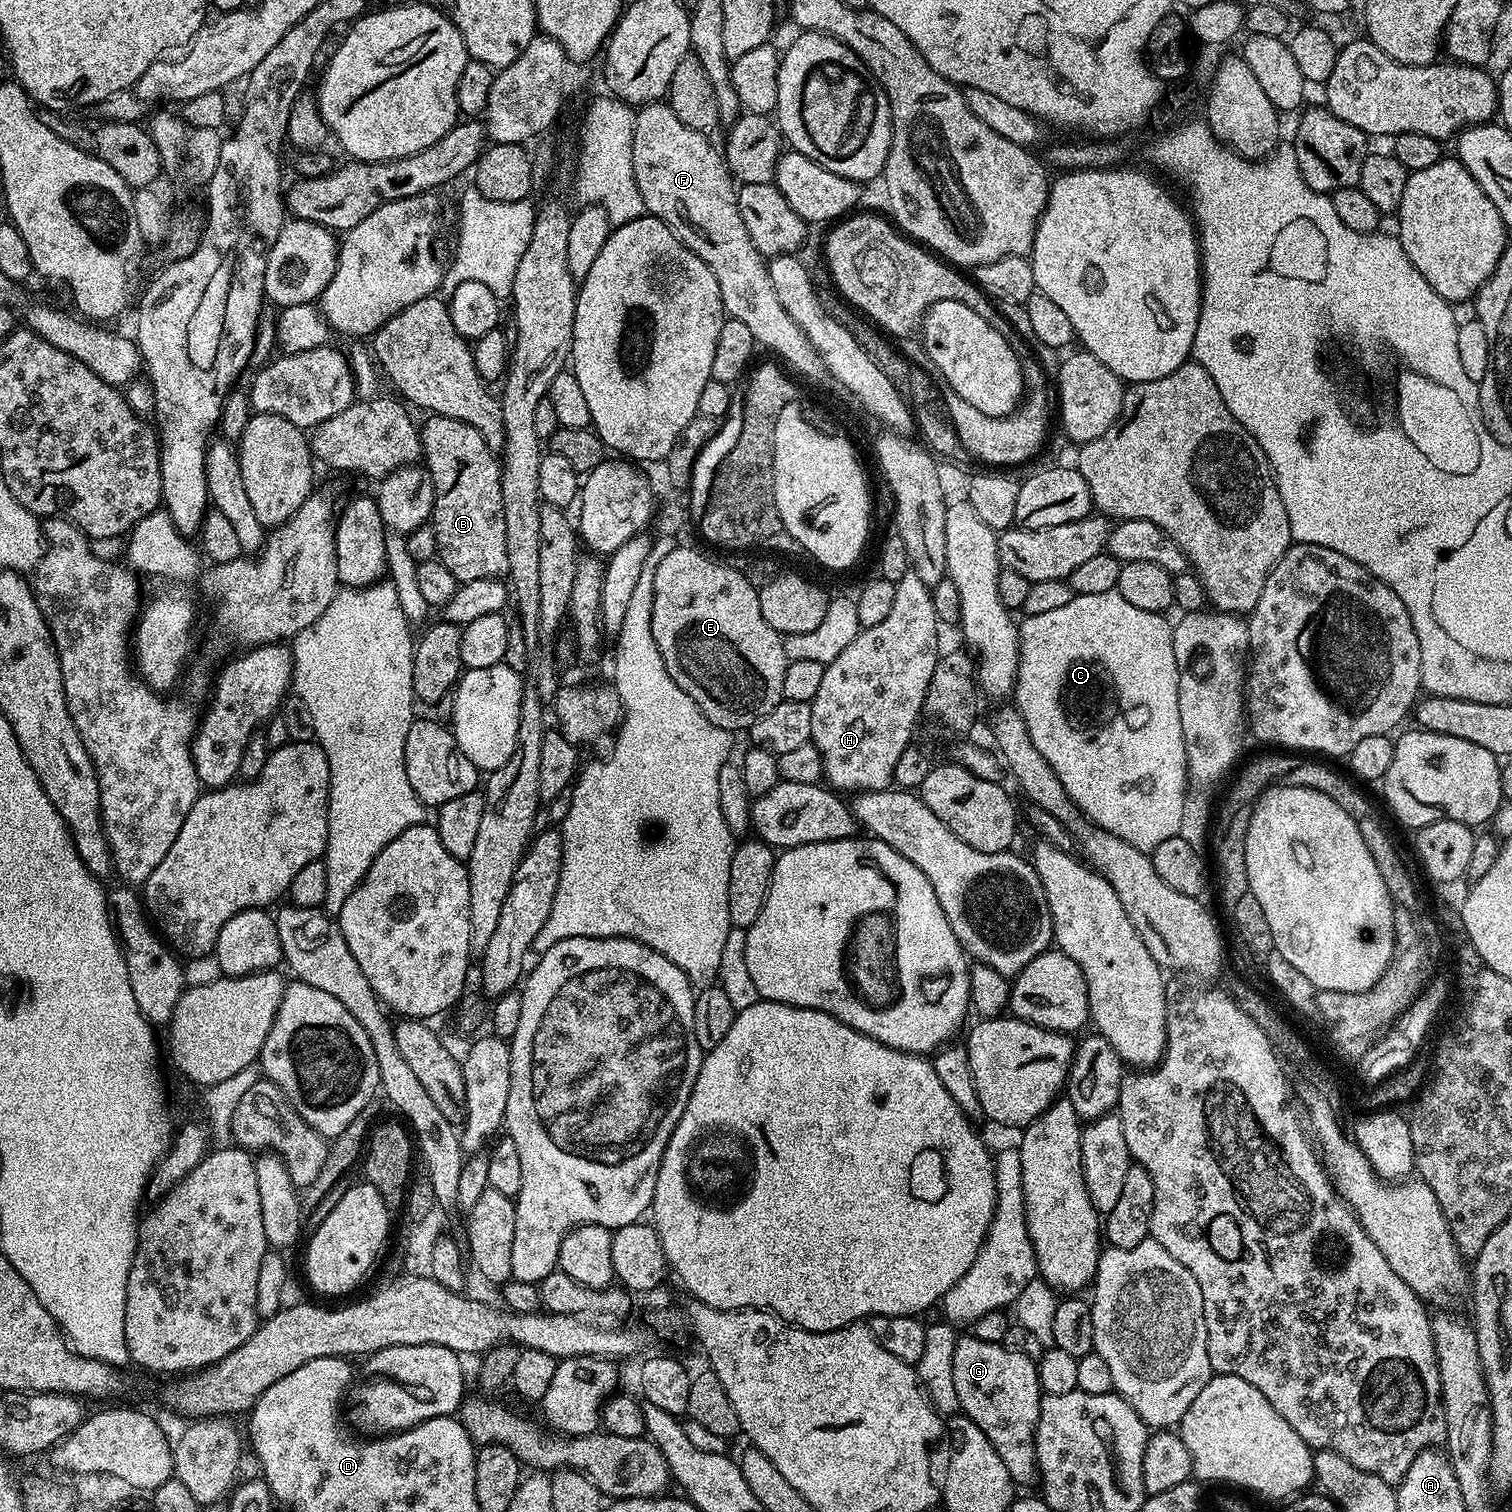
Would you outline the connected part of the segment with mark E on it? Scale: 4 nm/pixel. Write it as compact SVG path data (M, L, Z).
M673 546L670 554L662 558L658 570L654 570L654 608L650 626L670 678L694 698L702 714L706 714L714 726L722 726L733 734L739 733L739 728L751 729L754 721L770 714L770 710L784 699L782 678L786 678L789 662L784 637L762 618L757 585L750 583L739 567L719 564L696 548Z

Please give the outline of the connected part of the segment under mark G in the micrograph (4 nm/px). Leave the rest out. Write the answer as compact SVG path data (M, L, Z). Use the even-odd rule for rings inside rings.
M971 1334L961 1335L954 1346L954 1390L958 1390L958 1402L960 1412L969 1416L990 1438L994 1450L998 1450L998 1458L1010 1470L1010 1478L1013 1484L1035 1485L1038 1480L1038 1469L1036 1467L1036 1427L1038 1426L1038 1414L1040 1413L1040 1379L1036 1373L1037 1361L1032 1360L1026 1354L1015 1352L1013 1348L1003 1343L995 1344L986 1342L982 1338Z

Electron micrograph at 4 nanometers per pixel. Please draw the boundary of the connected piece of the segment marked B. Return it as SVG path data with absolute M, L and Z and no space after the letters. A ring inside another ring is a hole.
M433 416L427 417L428 421L422 424L419 429L420 446L422 449L423 459L426 461L426 467L430 478L434 482L434 510L432 511L431 526L436 535L436 550L438 559L444 563L446 570L450 570L450 574L454 574L454 578L458 582L474 582L482 578L490 578L491 580L499 580L507 577L508 567L506 566L506 518L502 514L502 486L500 485L500 477L502 475L502 464L499 459L494 457L493 449L486 446L486 442L482 438L482 434L478 434L478 430L474 430L474 426L470 426L466 422L456 419L454 416Z

